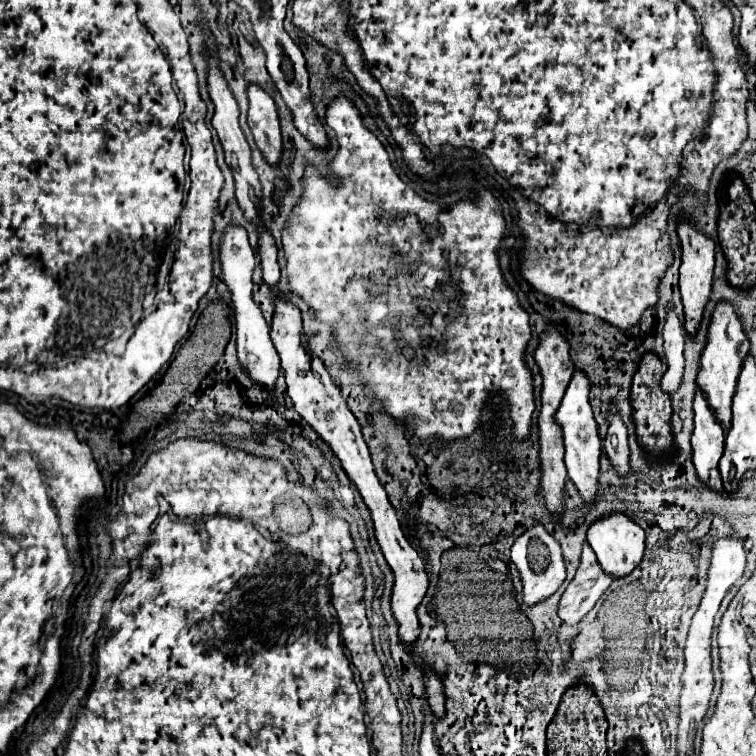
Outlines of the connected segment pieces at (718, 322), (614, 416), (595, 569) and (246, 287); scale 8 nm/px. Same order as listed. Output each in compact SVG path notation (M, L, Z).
M719 300L715 310L713 310L709 328L707 328L707 344L705 344L705 350L701 354L697 386L705 392L707 402L711 404L719 422L725 428L729 428L729 422L731 422L731 396L735 392L735 380L739 376L739 364L743 362L743 356L747 356L747 352L749 352L749 340L747 340L743 322L741 322L735 306L727 300Z
M613 408L609 410L607 416L607 436L603 440L603 450L607 454L607 458L611 460L611 464L615 466L615 470L625 476L629 472L629 446L627 446L627 426L621 418L619 412L615 412Z
M585 542L581 552L581 562L575 572L575 578L565 588L559 602L559 616L567 624L577 624L609 588L613 576L607 574L597 562L595 552Z
M227 224L225 232L221 236L221 244L219 244L219 260L221 260L223 280L225 280L227 288L231 290L231 310L233 310L233 318L235 318L239 364L253 382L263 386L263 390L271 392L271 390L275 390L275 382L281 374L281 358L275 352L275 344L269 336L269 326L265 324L265 318L263 318L259 306L251 298L251 290L253 290L251 272L253 272L257 260L249 246L247 230L243 226Z

